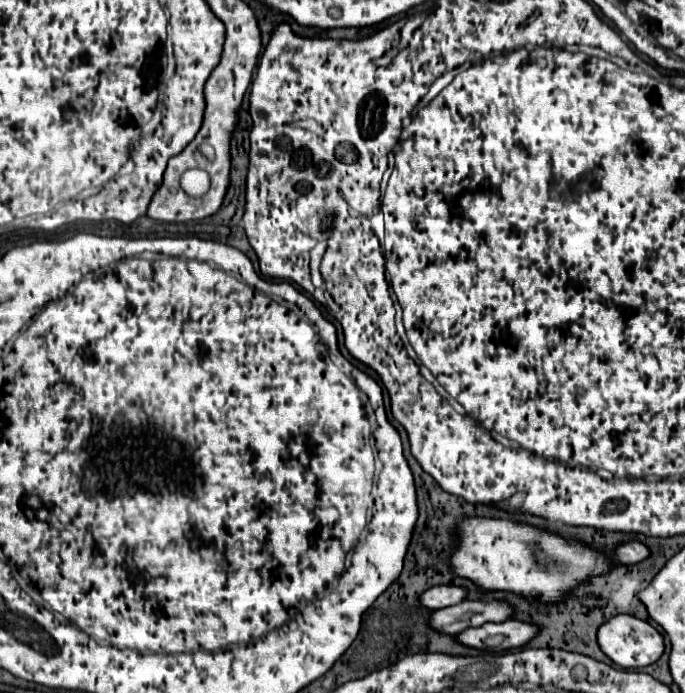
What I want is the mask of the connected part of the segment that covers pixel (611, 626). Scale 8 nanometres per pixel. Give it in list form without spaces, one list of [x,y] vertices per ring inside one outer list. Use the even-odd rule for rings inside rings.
[[[616,614],[606,620],[598,628],[598,644],[602,652],[620,668],[644,668],[654,664],[664,652],[664,636],[648,622],[630,616],[630,614]]]

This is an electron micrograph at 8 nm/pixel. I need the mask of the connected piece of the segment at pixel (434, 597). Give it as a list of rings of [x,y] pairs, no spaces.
[[[434,586],[430,590],[424,592],[422,596],[422,604],[426,608],[438,610],[438,608],[446,608],[446,606],[454,606],[458,602],[462,602],[468,596],[468,590],[464,586]]]

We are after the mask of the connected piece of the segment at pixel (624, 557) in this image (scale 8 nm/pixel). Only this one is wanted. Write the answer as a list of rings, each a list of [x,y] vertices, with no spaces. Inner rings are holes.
[[[628,542],[618,546],[616,550],[616,560],[620,564],[638,564],[650,556],[650,548],[642,542]]]

